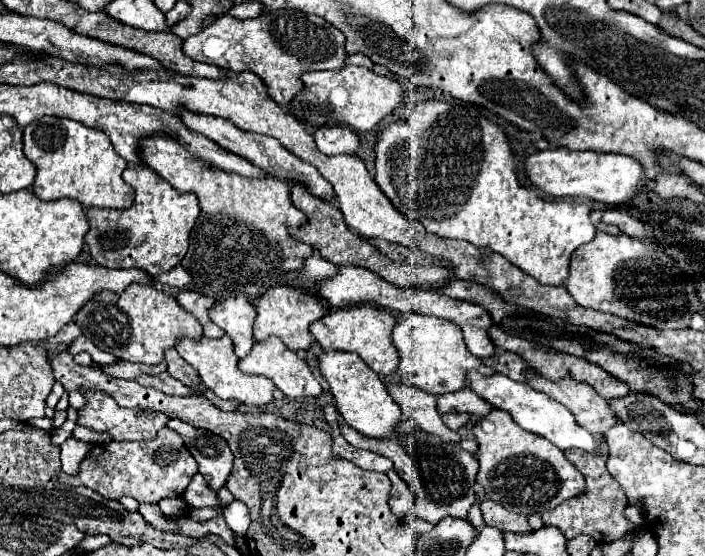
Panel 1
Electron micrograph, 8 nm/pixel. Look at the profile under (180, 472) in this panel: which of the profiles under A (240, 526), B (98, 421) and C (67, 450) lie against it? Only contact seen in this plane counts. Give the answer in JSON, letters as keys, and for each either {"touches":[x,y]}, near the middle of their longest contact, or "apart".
{"A":"apart","B":{"touches":[140,440]},"C":{"touches":[79,463]}}

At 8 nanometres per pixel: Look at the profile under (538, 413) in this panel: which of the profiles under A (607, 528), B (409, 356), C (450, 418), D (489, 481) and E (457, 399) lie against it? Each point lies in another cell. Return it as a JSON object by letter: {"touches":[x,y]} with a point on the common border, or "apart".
{"A":{"touches":[585,451]},"B":{"touches":[478,373]},"C":"apart","D":{"touches":[530,431]},"E":{"touches":[481,397]}}

